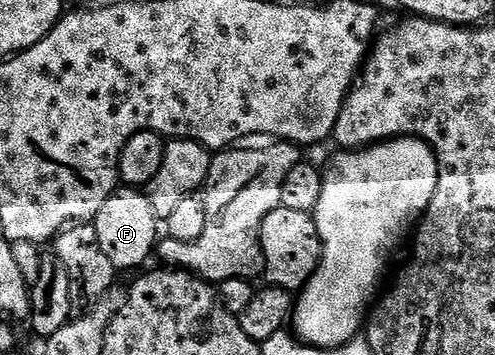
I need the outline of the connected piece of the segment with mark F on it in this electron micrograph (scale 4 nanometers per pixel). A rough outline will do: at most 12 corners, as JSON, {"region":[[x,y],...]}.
{"region":[[118,188],[91,225],[103,256],[133,270],[158,245],[159,220],[137,188]]}

